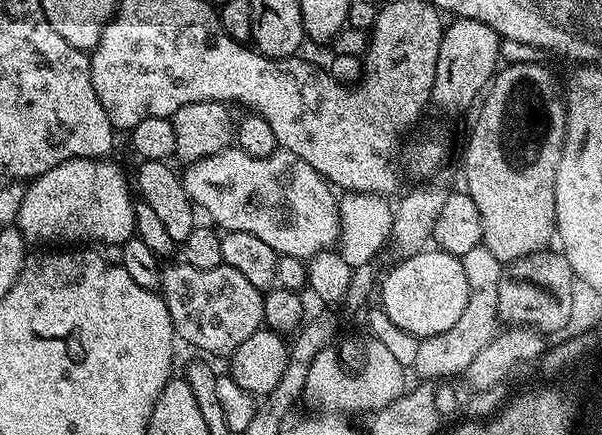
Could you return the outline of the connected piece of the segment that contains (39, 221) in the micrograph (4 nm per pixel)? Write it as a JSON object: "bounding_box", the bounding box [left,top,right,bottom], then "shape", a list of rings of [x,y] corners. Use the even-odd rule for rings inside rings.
{"bounding_box":[16,158,136,246],"shape":[[[107,158],[71,159],[52,167],[47,173],[28,183],[28,188],[19,200],[16,225],[26,243],[41,246],[67,246],[69,242],[95,242],[95,244],[125,244],[136,233],[134,197],[131,198],[131,182],[122,168]]]}

